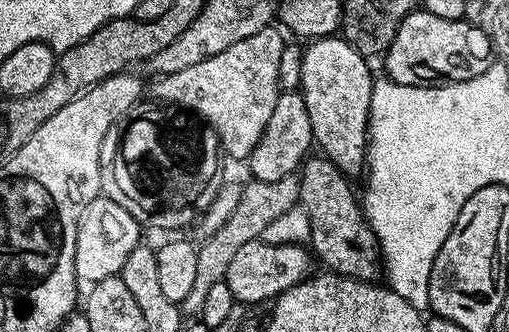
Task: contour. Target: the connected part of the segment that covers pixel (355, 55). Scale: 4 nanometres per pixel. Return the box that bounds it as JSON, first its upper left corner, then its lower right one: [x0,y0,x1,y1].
[300,37,376,177]

